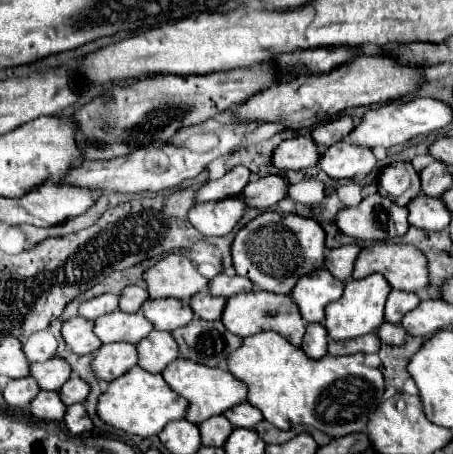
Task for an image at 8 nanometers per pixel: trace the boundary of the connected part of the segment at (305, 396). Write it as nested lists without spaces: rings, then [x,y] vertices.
[[[262,332],[244,338],[242,346],[230,354],[226,368],[236,380],[246,384],[246,400],[262,412],[266,422],[280,430],[290,430],[296,424],[306,424],[328,434],[330,438],[342,438],[354,432],[364,432],[368,416],[384,402],[382,372],[378,368],[368,368],[362,354],[324,356],[320,360],[312,360],[300,348],[290,346],[290,342],[286,342],[280,334]]]

